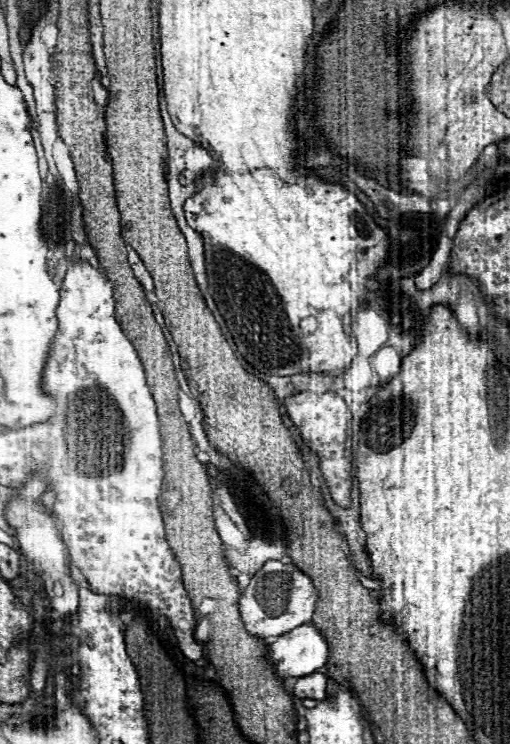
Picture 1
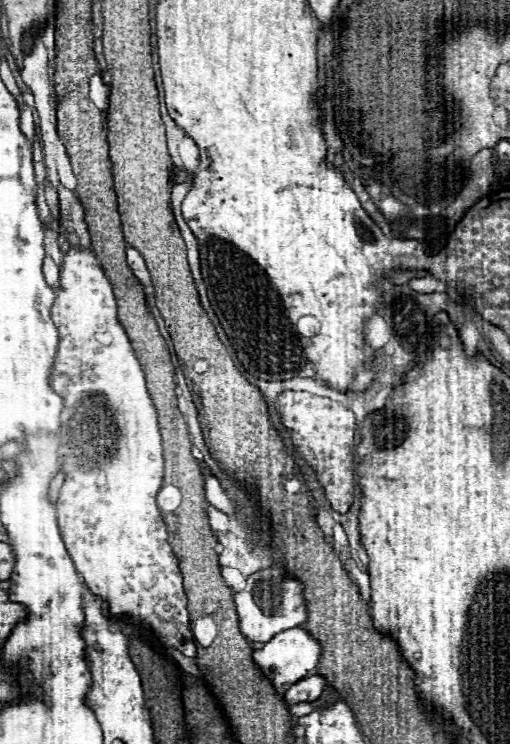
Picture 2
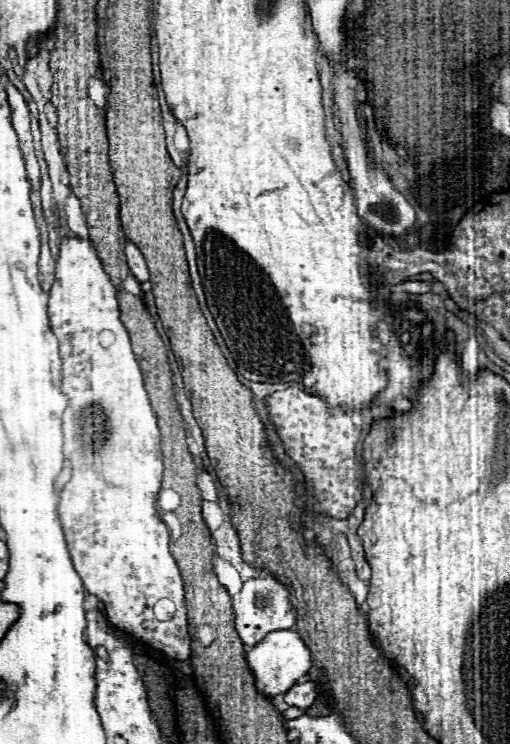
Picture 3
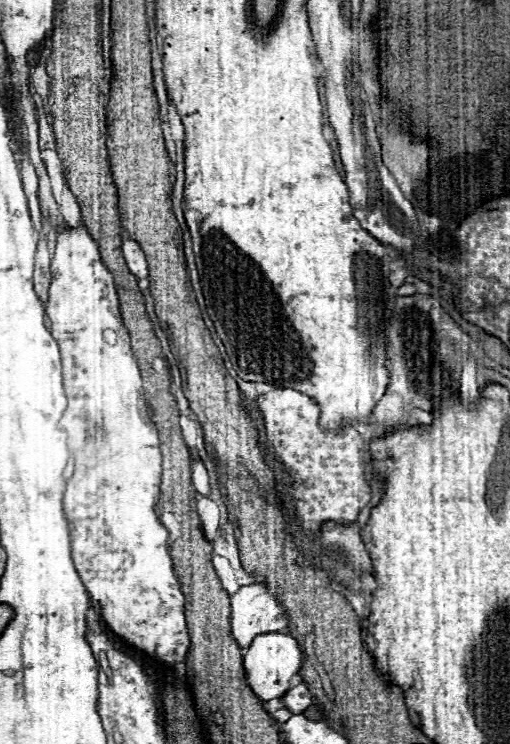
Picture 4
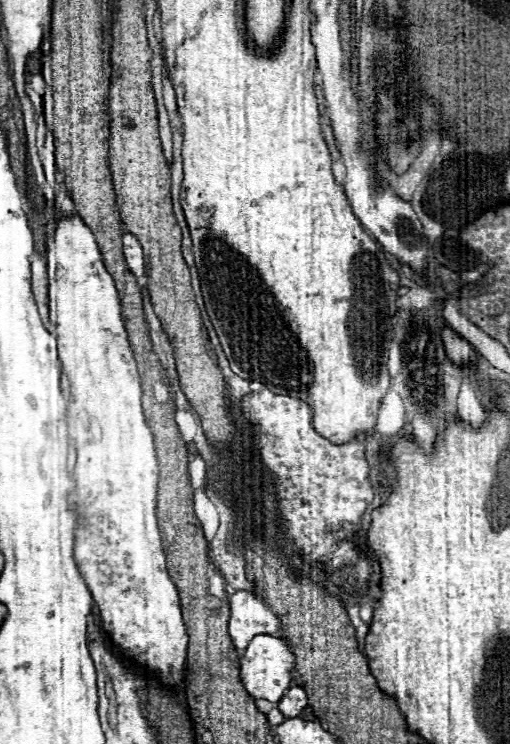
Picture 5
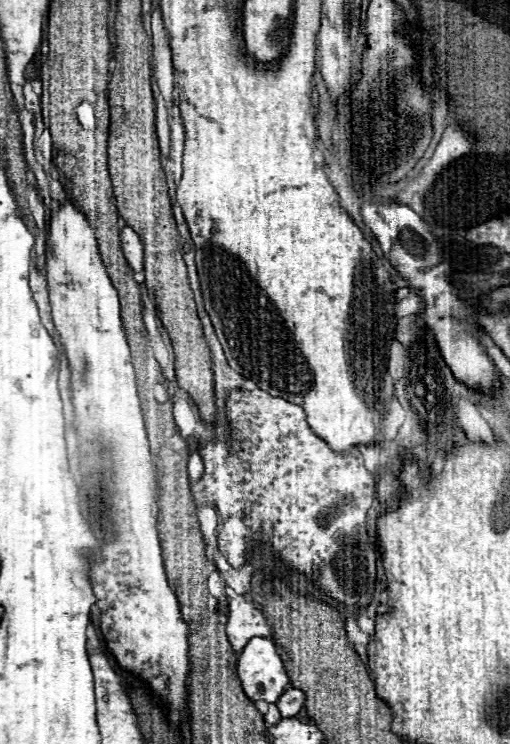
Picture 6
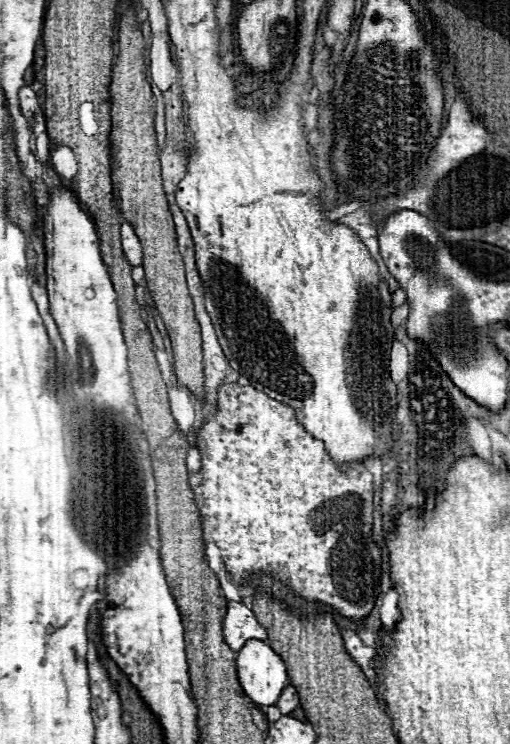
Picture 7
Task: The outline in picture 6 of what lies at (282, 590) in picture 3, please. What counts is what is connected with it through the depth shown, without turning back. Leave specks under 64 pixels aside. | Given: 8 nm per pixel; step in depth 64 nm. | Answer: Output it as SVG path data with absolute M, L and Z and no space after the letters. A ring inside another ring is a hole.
M236 596L230 600L230 610L228 610L228 624L226 624L228 640L236 652L240 652L246 642L254 636L264 636L268 638L270 624L266 616L262 614L260 608L256 608L254 602L248 602L246 596Z

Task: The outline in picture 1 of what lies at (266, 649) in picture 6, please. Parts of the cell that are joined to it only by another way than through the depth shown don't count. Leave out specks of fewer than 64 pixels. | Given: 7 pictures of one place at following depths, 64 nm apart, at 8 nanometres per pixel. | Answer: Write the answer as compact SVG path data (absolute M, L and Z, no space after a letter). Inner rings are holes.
M314 624L298 626L268 646L268 658L282 678L314 674L326 666L328 652L328 642Z

